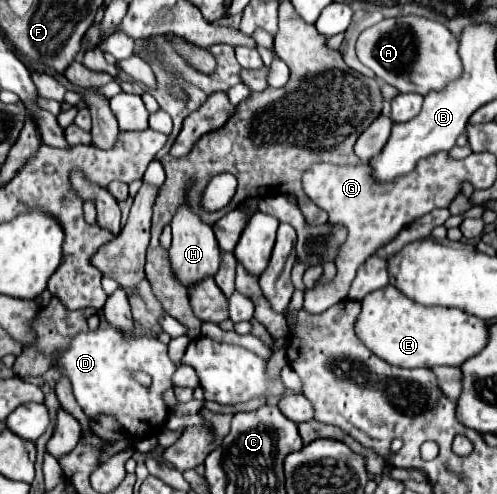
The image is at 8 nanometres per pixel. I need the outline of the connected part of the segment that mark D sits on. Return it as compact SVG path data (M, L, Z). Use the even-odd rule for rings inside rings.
M106 326L106 328L98 328L94 332L84 332L84 334L78 334L70 348L58 358L56 366L70 378L72 382L72 388L74 388L74 396L78 400L78 404L82 406L82 410L86 412L86 416L96 416L96 414L114 414L122 426L124 426L124 432L128 432L130 436L134 438L140 438L140 436L150 436L154 432L158 432L164 422L166 422L166 416L168 416L168 410L166 410L166 404L162 400L162 392L166 388L172 388L172 374L176 372L176 366L174 362L168 358L168 346L162 344L160 340L156 338L150 338L150 336L132 336L132 338L126 338L122 332L118 332L116 328L112 326ZM132 372L146 372L152 376L152 384L150 388L144 388L142 384L138 384L130 374Z

